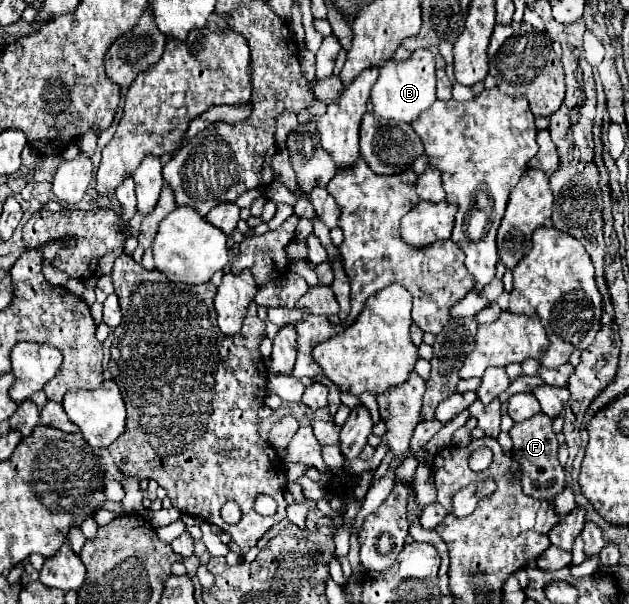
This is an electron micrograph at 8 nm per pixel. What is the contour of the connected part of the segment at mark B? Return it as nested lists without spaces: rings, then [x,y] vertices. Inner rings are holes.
[[[416,50],[412,52],[410,60],[406,62],[388,62],[388,66],[382,66],[380,76],[372,88],[370,96],[374,104],[374,114],[386,120],[396,122],[414,122],[424,110],[428,110],[436,102],[436,68],[434,68],[434,56],[430,50]]]

